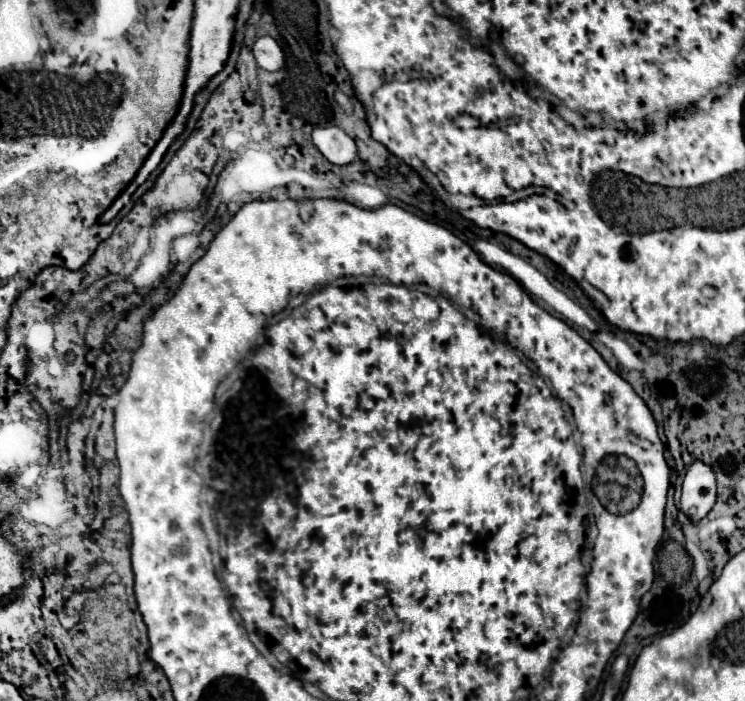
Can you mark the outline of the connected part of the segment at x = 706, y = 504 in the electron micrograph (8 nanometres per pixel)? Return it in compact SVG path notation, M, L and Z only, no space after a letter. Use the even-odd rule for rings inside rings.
M694 462L682 486L682 512L692 520L702 520L716 502L716 476L704 462Z

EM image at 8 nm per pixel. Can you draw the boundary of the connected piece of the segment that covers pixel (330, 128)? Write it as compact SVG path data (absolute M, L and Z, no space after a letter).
M334 122L316 126L312 132L312 141L332 164L344 166L356 158L356 142Z

